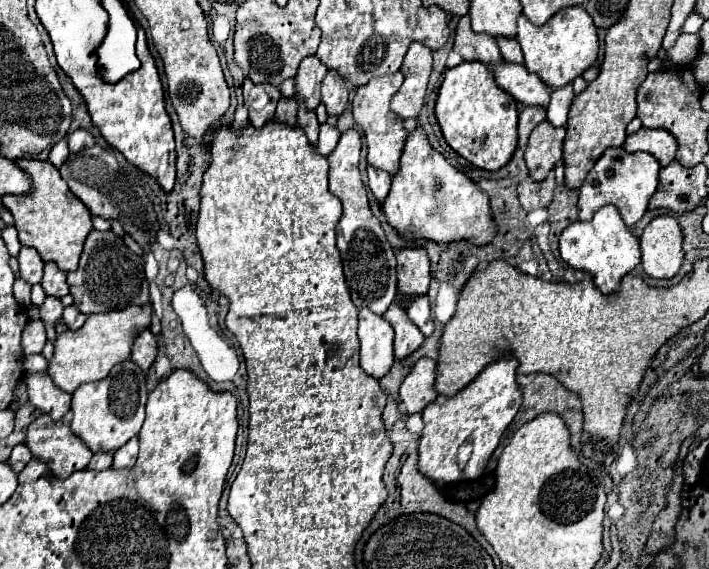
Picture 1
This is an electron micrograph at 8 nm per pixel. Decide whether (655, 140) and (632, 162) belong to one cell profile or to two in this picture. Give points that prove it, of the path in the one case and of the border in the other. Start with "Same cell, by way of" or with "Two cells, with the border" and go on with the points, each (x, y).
Two cells, with the border (622, 147), (625, 151), (627, 151), (627, 153), (650, 153), (651, 155), (653, 155), (653, 157), (657, 158), (657, 161), (661, 164), (662, 168)

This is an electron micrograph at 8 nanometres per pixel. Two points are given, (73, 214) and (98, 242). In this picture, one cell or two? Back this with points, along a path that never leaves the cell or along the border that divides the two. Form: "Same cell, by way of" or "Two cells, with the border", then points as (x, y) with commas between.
Two cells, with the border (66, 274), (76, 271), (78, 269), (79, 261), (84, 249), (84, 242), (87, 240), (88, 234), (91, 234), (91, 231), (94, 230)

